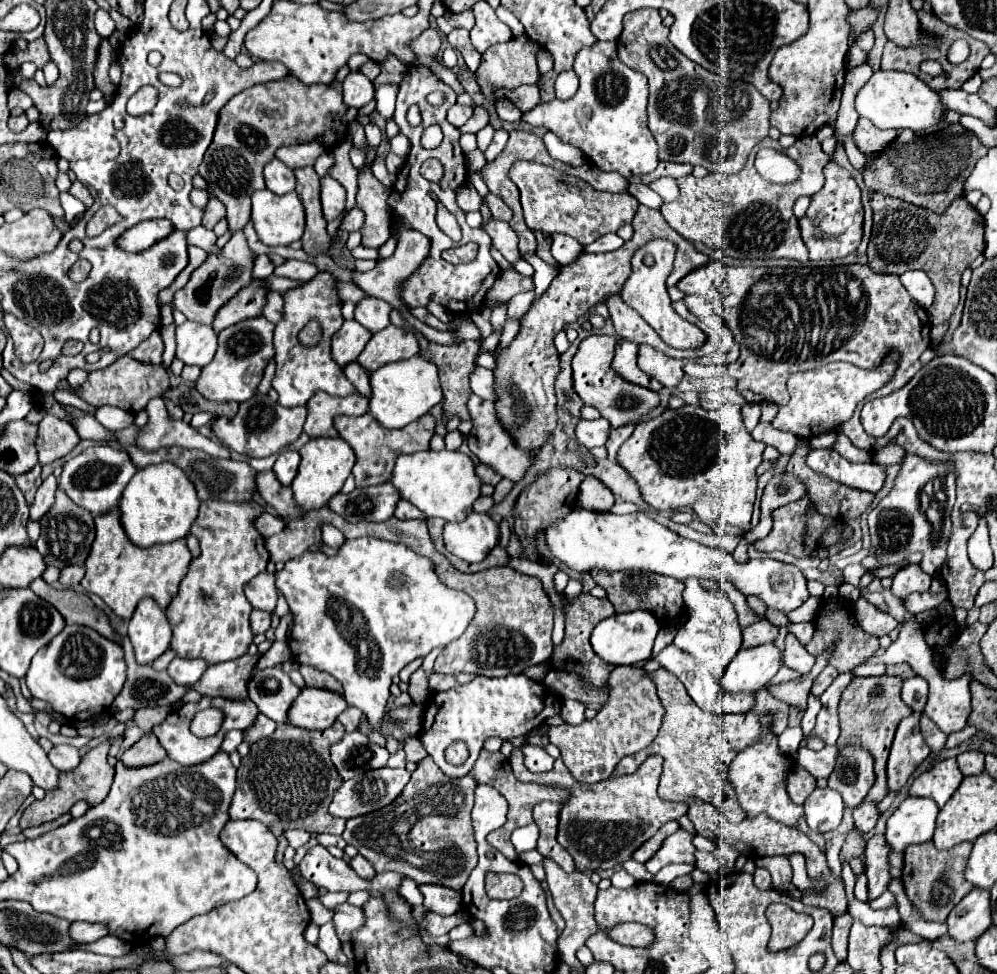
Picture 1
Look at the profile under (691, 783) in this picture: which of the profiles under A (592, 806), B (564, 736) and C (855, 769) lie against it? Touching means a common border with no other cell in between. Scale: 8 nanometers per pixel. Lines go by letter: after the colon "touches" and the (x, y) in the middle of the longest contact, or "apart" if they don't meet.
A: touches (659, 778)
B: touches (658, 728)
C: apart

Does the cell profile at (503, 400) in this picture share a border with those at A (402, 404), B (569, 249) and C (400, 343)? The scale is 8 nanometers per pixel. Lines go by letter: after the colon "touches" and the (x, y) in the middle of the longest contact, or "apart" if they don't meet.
A: apart
B: touches (573, 261)
C: apart

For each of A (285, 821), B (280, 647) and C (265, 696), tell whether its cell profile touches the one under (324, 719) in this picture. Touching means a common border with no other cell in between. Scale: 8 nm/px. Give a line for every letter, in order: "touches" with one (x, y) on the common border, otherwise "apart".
A: touches (309, 729)
B: apart
C: touches (290, 705)

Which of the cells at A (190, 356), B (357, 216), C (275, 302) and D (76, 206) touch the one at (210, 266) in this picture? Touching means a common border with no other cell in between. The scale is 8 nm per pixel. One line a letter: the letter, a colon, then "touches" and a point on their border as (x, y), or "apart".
A: touches (198, 322)
B: apart
C: apart
D: apart

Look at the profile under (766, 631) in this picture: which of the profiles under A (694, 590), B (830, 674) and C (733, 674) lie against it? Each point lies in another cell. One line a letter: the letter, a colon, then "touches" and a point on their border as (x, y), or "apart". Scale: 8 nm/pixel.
A: touches (741, 637)
B: apart
C: touches (757, 646)

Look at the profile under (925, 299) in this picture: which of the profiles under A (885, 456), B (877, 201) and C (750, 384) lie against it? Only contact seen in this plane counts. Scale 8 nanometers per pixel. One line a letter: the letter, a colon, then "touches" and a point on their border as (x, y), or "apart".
A: apart
B: touches (928, 277)
C: touches (910, 294)

